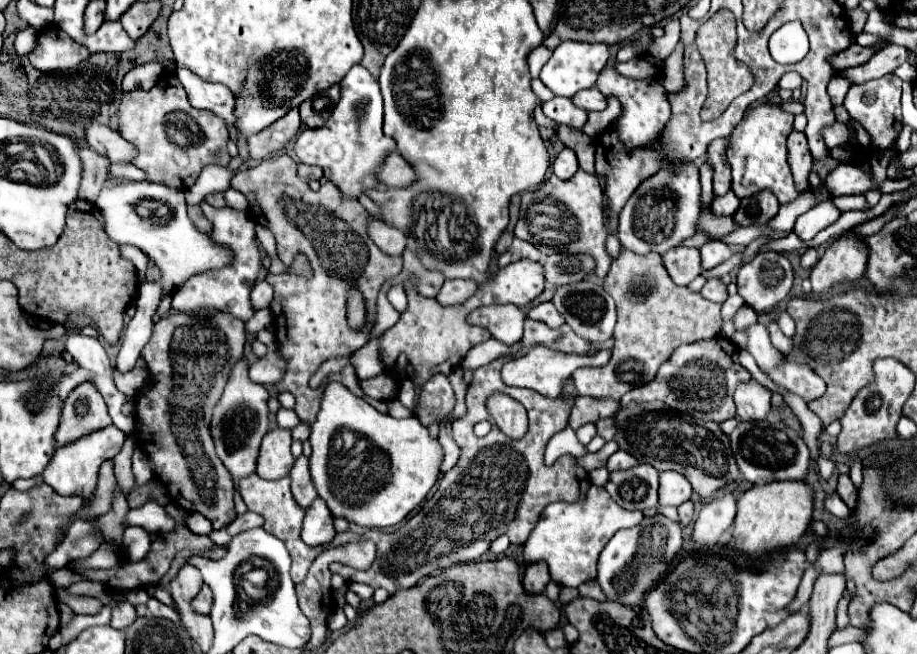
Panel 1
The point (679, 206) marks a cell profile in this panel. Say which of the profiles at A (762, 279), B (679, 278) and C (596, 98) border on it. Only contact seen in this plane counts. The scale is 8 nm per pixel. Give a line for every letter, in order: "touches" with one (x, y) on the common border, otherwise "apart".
A: apart
B: touches (672, 248)
C: apart

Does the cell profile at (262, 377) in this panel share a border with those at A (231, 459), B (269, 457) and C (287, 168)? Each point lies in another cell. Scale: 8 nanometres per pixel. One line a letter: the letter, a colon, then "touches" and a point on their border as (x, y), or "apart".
A: touches (252, 381)
B: apart
C: touches (282, 356)

